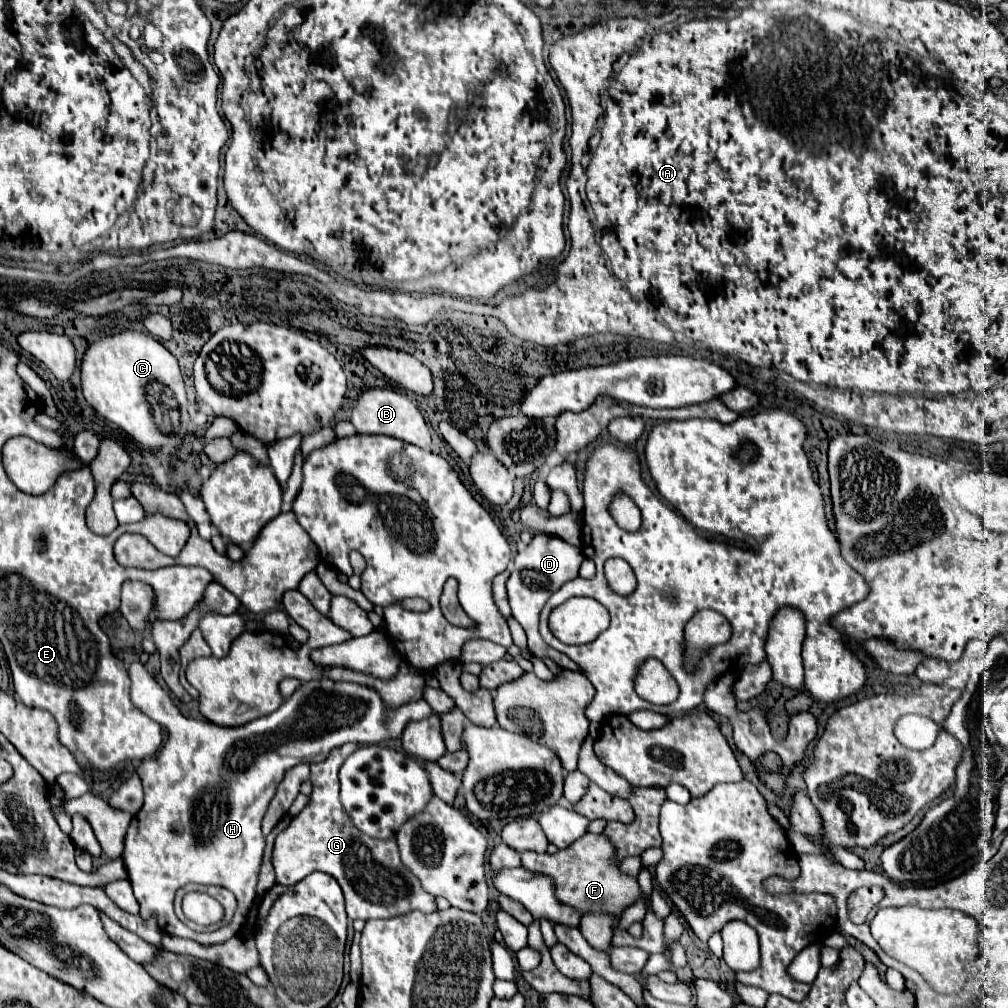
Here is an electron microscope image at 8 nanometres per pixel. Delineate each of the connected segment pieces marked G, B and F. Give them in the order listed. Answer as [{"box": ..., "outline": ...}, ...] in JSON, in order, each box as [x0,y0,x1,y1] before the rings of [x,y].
[{"box":[272,743,436,921],"outline":[[[346,743],[330,751],[322,763],[310,765],[310,801],[300,811],[300,815],[296,815],[290,825],[276,837],[274,843],[272,863],[276,869],[276,883],[294,885],[312,871],[324,871],[340,883],[346,897],[346,913],[352,921],[396,917],[414,909],[422,913],[436,911],[434,897],[428,895],[422,889],[420,881],[402,865],[396,839],[378,841],[364,835],[342,811],[342,805],[338,801],[338,769],[356,749],[358,745]]]},{"box":[352,389,430,449],"outline":[[[370,389],[360,395],[356,407],[352,409],[352,425],[364,435],[390,435],[406,443],[418,445],[420,449],[430,449],[430,429],[418,411],[418,407],[404,395],[392,389]]]},{"box":[520,833,640,915],"outline":[[[586,833],[582,839],[576,839],[570,847],[560,849],[554,855],[524,851],[520,857],[522,857],[522,867],[554,877],[556,897],[562,903],[578,907],[578,911],[582,913],[610,911],[614,915],[620,915],[628,905],[632,905],[640,897],[638,881],[620,873],[618,865],[612,861],[614,847],[604,835]]]}]

